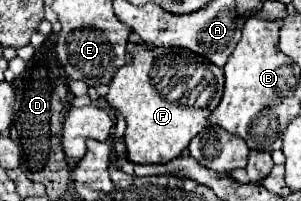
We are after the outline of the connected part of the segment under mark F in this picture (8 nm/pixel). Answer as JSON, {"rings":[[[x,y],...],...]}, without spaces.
{"rings":[[[130,43],[132,63],[120,67],[112,81],[108,83],[106,103],[126,119],[126,135],[124,143],[128,149],[128,159],[132,163],[168,163],[176,159],[190,143],[194,135],[208,127],[208,115],[216,109],[224,89],[222,67],[208,63],[208,59],[200,59],[200,55],[188,49],[176,47],[156,47],[146,49],[140,43]]]}

